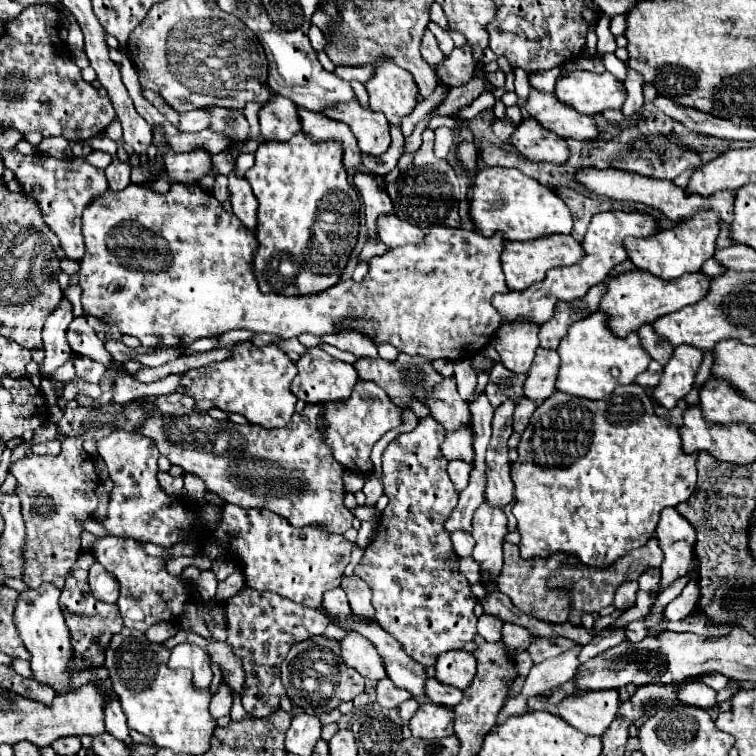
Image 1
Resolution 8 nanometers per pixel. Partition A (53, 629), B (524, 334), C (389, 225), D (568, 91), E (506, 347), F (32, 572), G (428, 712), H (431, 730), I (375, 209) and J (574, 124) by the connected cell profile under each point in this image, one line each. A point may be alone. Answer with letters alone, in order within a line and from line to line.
A
B E
C
D
F
G H
I
J

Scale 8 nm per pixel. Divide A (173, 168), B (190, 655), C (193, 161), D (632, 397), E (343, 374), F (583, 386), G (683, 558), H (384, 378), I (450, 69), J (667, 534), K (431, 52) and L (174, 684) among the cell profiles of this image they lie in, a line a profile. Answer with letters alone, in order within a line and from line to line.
A C
B
D
E
F
G J
H
I
K
L

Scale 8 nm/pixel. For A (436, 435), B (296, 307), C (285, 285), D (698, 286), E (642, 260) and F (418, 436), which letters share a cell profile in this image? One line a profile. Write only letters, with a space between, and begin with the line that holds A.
A F
B
C
D
E

